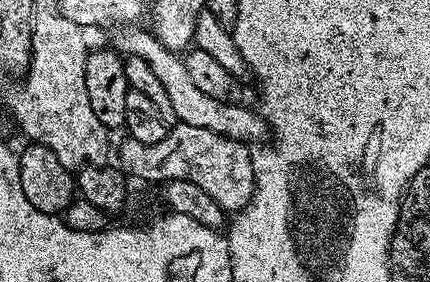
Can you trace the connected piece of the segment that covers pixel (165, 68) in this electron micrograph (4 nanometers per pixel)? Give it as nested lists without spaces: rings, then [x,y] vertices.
[[[120,26],[115,29],[116,32],[110,40],[111,47],[124,56],[137,56],[138,58],[146,58],[146,66],[150,66],[152,71],[158,78],[158,82],[162,82],[162,86],[166,86],[166,94],[170,94],[170,102],[174,106],[174,114],[179,123],[186,126],[202,126],[202,130],[214,130],[214,134],[222,134],[230,137],[231,140],[242,140],[245,142],[253,142],[252,140],[260,140],[265,135],[269,135],[270,129],[268,123],[264,121],[259,111],[243,108],[243,103],[237,102],[218,102],[214,98],[210,98],[204,93],[186,71],[183,59],[177,53],[171,52],[169,48],[162,46],[158,42],[158,38],[152,35],[147,29],[140,30],[138,26]]]

